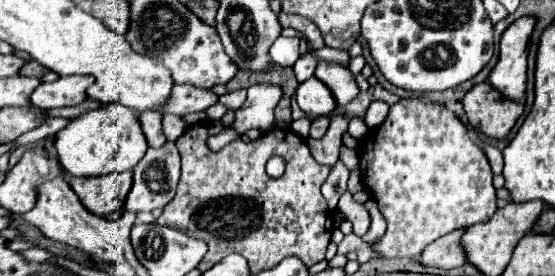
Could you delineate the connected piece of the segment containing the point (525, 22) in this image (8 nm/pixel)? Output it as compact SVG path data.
M523 16L507 28L501 36L499 60L489 74L489 82L495 90L511 100L519 100L525 94L527 84L527 46L535 28L535 16Z

